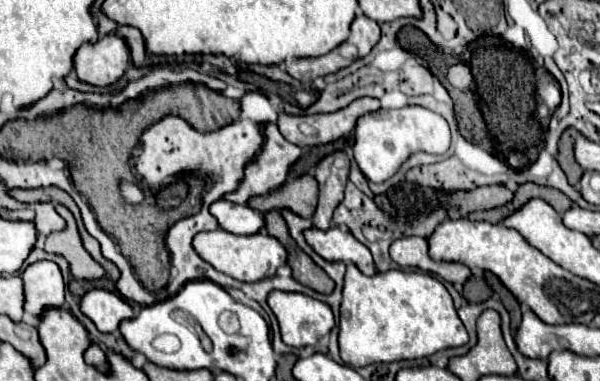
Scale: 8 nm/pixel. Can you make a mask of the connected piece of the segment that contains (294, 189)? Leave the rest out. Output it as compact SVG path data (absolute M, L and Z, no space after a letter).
M301 175L299 179L285 181L277 191L267 195L255 195L247 201L247 207L255 211L271 211L271 209L291 209L301 217L311 217L317 207L317 181L311 175Z

